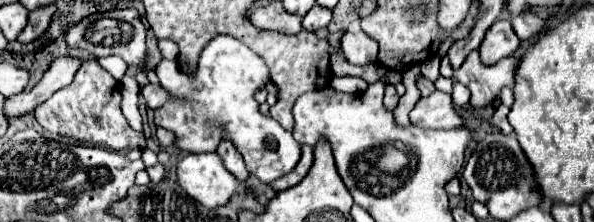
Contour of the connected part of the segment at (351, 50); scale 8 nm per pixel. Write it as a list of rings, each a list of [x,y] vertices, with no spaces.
[[[345,31],[341,37],[341,53],[353,65],[377,63],[377,51],[379,51],[377,41],[373,41],[363,31],[357,31],[357,33]]]

